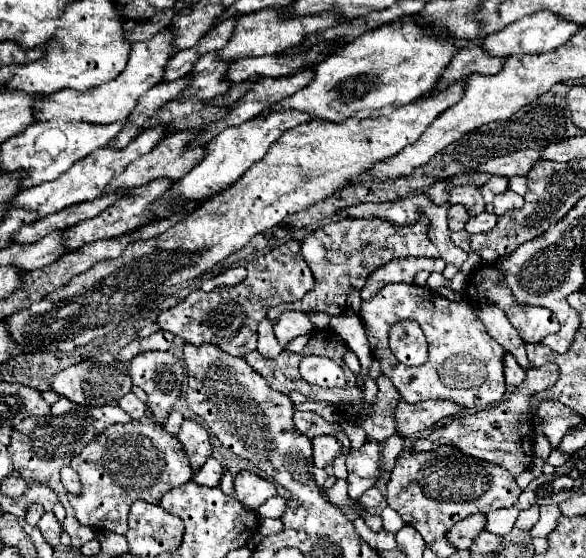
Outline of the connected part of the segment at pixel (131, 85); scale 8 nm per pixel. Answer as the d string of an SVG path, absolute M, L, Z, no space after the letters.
M163 30L159 34L155 34L151 40L147 42L139 42L131 46L129 52L129 62L125 66L125 70L111 82L105 82L101 86L95 86L93 90L85 90L85 92L77 92L77 90L57 90L57 94L49 94L49 96L41 96L35 104L33 104L33 116L35 122L57 122L57 120L81 120L81 122L89 122L89 124L113 124L119 120L127 120L127 116L131 114L133 106L137 106L137 100L155 84L161 82L161 72L165 68L165 62L173 56L173 32L171 30Z

